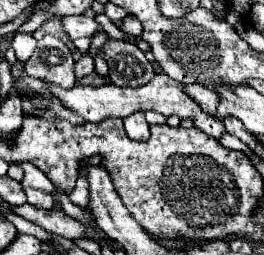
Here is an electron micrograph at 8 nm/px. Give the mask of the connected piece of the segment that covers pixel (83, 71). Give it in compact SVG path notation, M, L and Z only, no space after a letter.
M82 55L78 61L76 61L76 79L82 79L84 75L92 73L94 71L94 61L90 55Z

